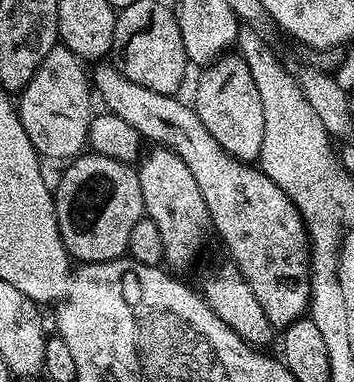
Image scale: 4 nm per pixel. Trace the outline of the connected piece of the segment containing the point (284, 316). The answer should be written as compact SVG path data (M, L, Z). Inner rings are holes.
M98 64L95 70L92 70L92 86L98 94L102 97L102 102L107 111L116 116L120 116L120 120L132 124L132 128L136 128L136 132L147 143L153 144L158 148L165 148L174 150L176 156L180 156L180 160L184 160L184 164L188 164L188 172L192 172L192 176L196 176L196 184L200 188L200 196L204 196L206 207L210 213L210 220L213 229L218 229L220 237L226 241L226 246L230 249L229 257L232 259L235 266L237 266L240 273L246 277L246 283L252 288L252 292L256 296L256 300L260 300L260 308L264 308L264 316L268 316L268 320L276 328L285 328L290 323L295 322L297 318L303 317L308 310L308 299L310 297L310 280L308 277L308 235L306 233L306 223L303 222L297 208L292 204L290 197L279 188L266 174L262 173L261 169L255 168L253 165L240 162L237 158L233 158L228 152L224 152L224 148L220 148L220 144L216 144L216 140L212 140L212 134L208 132L208 128L204 128L204 124L200 120L200 116L194 111L193 105L186 104L182 106L181 97L172 94L161 94L160 92L152 92L152 88L144 88L140 84L136 84L132 80L128 80L128 76L124 76L121 69L117 65L102 66L106 64Z

